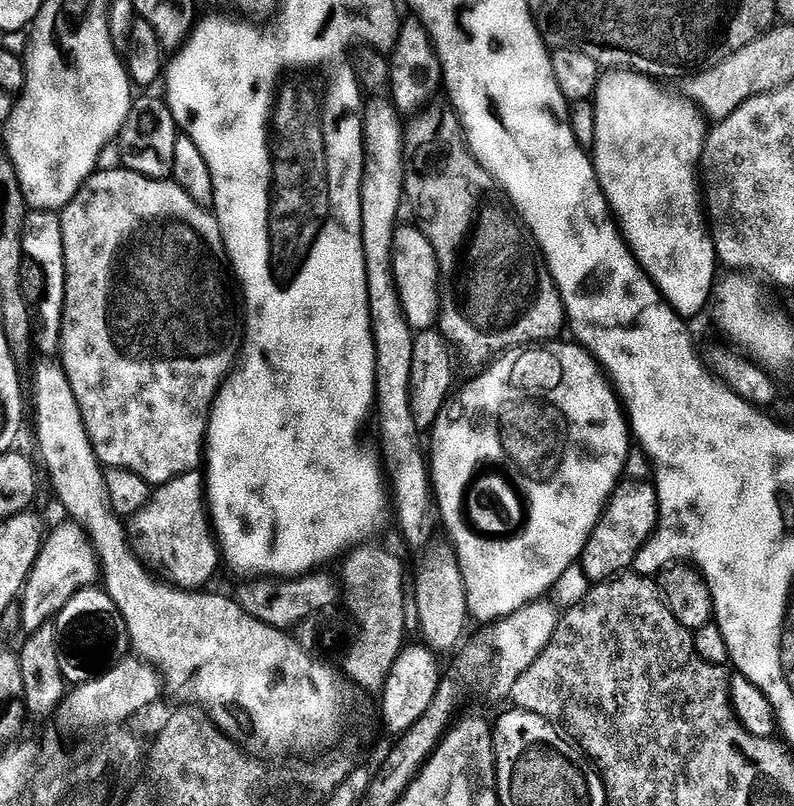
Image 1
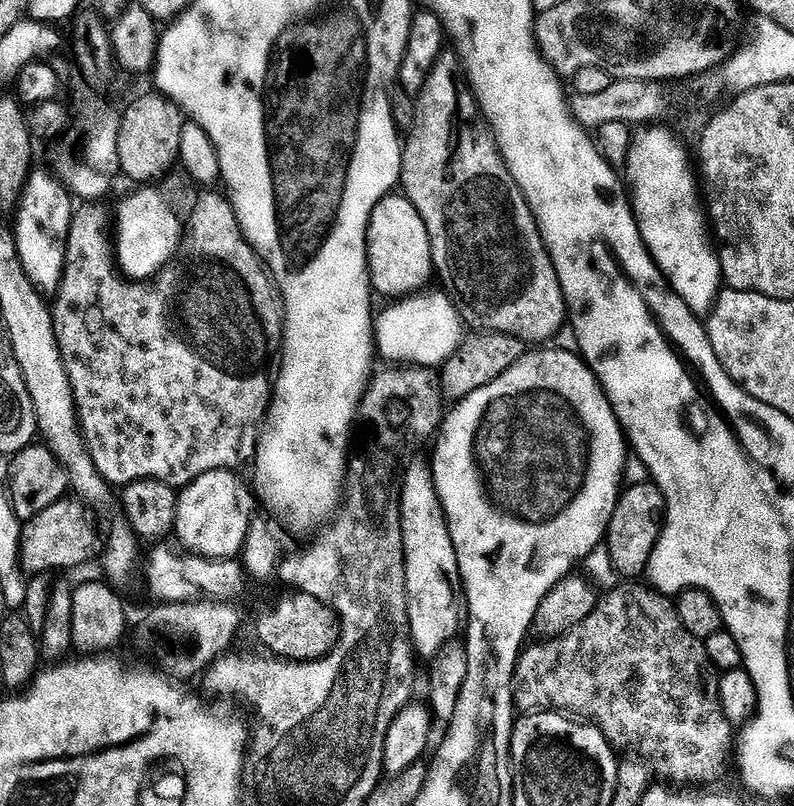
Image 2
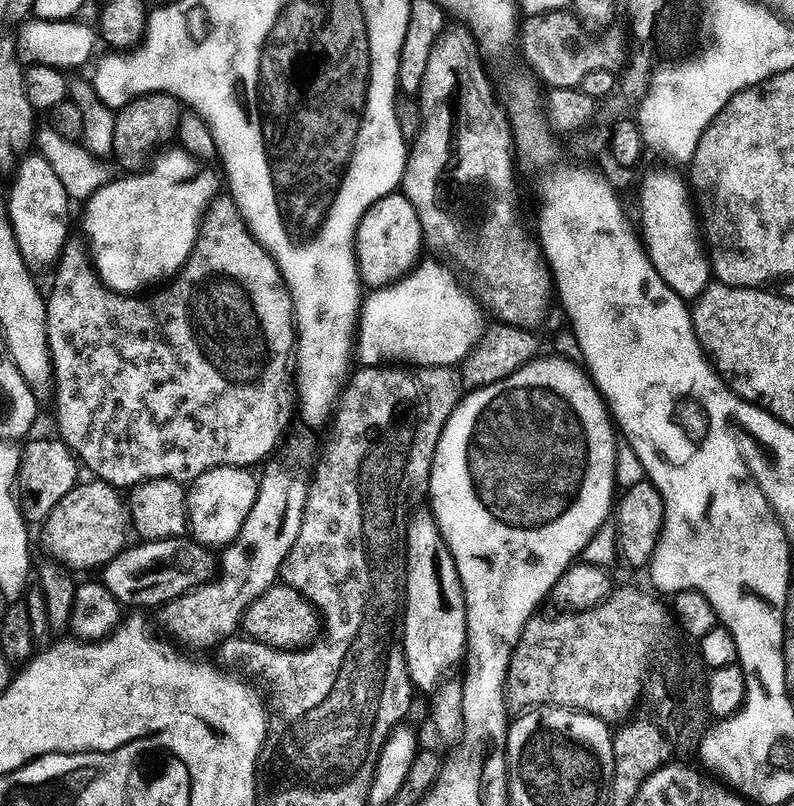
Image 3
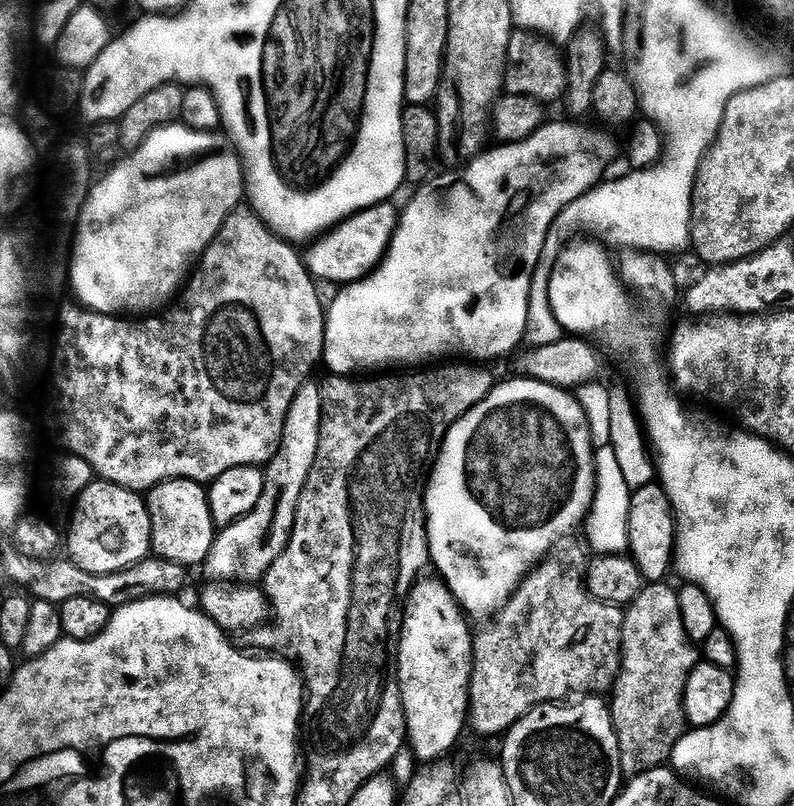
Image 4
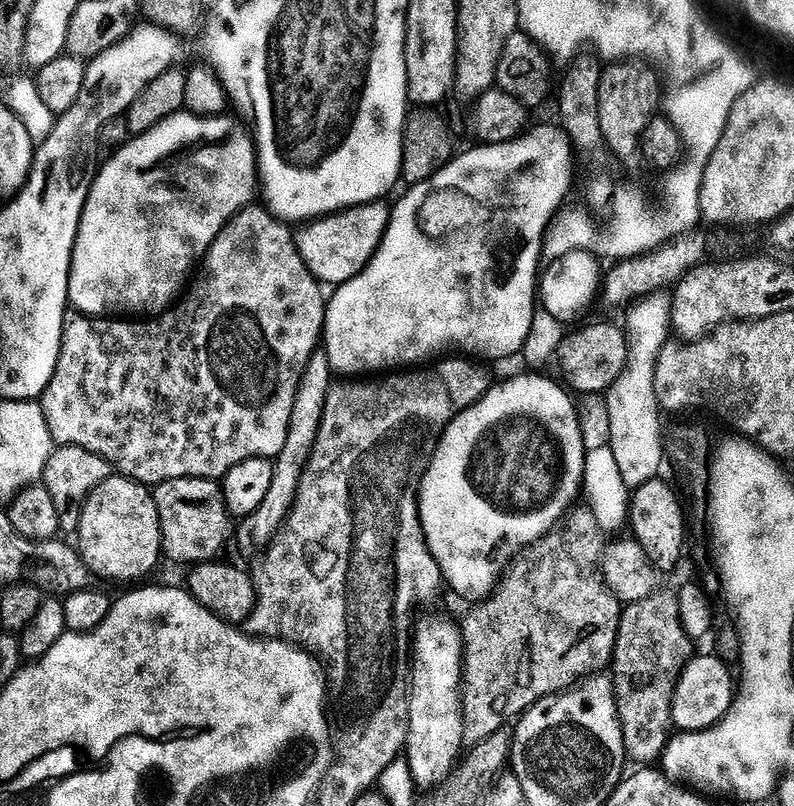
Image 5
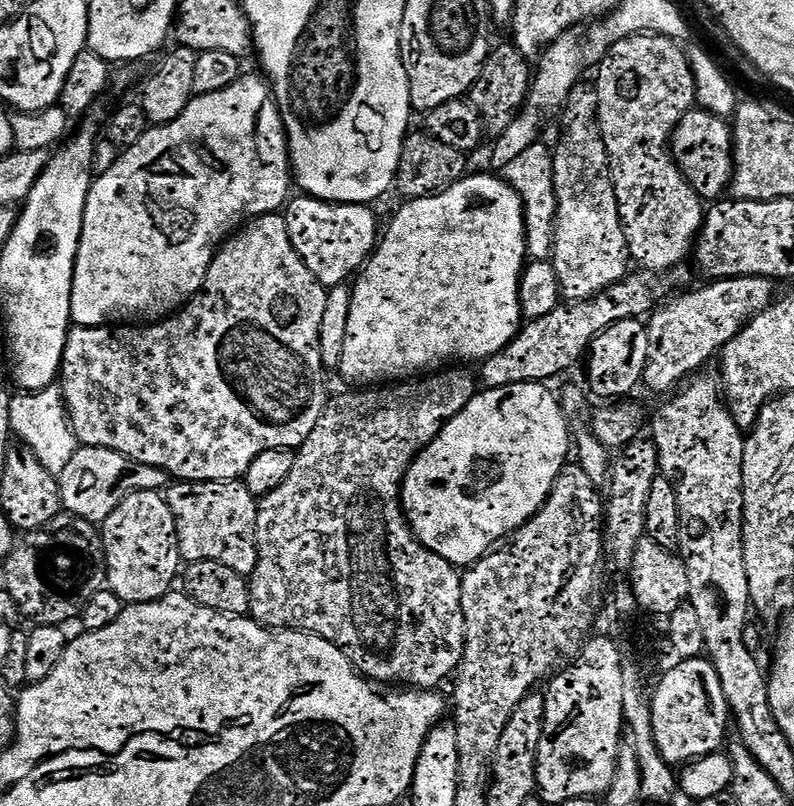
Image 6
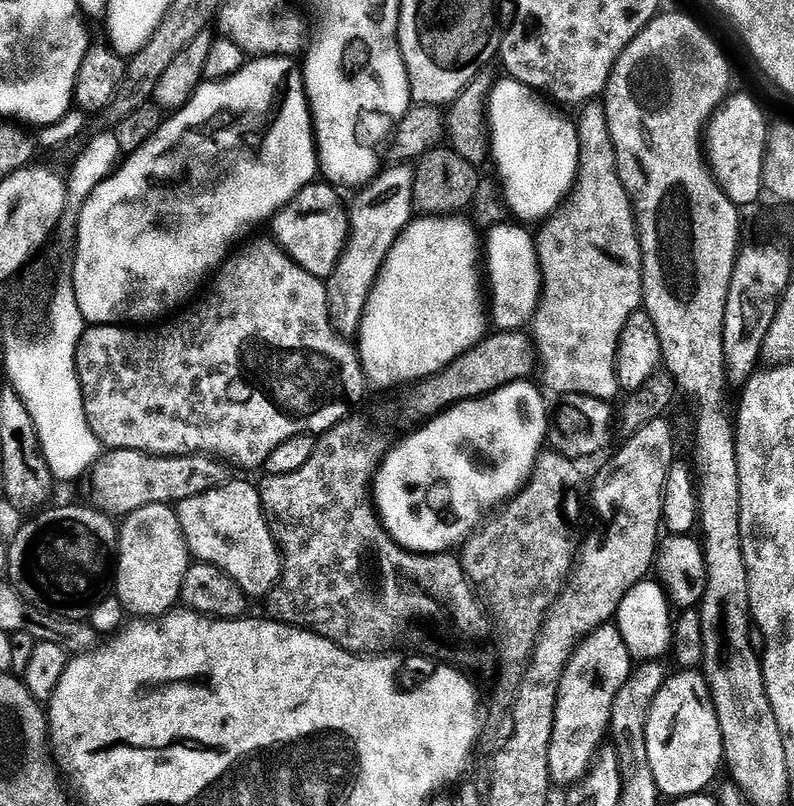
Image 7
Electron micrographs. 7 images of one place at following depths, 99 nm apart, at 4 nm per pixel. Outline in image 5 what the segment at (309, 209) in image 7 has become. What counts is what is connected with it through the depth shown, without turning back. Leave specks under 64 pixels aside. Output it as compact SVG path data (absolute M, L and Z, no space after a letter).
M384 202L341 210L323 218L313 219L307 226L301 227L304 229L296 236L296 248L321 285L339 286L353 280L368 267L372 256L380 249L380 243L384 240L389 219L390 208L389 205L384 205Z

